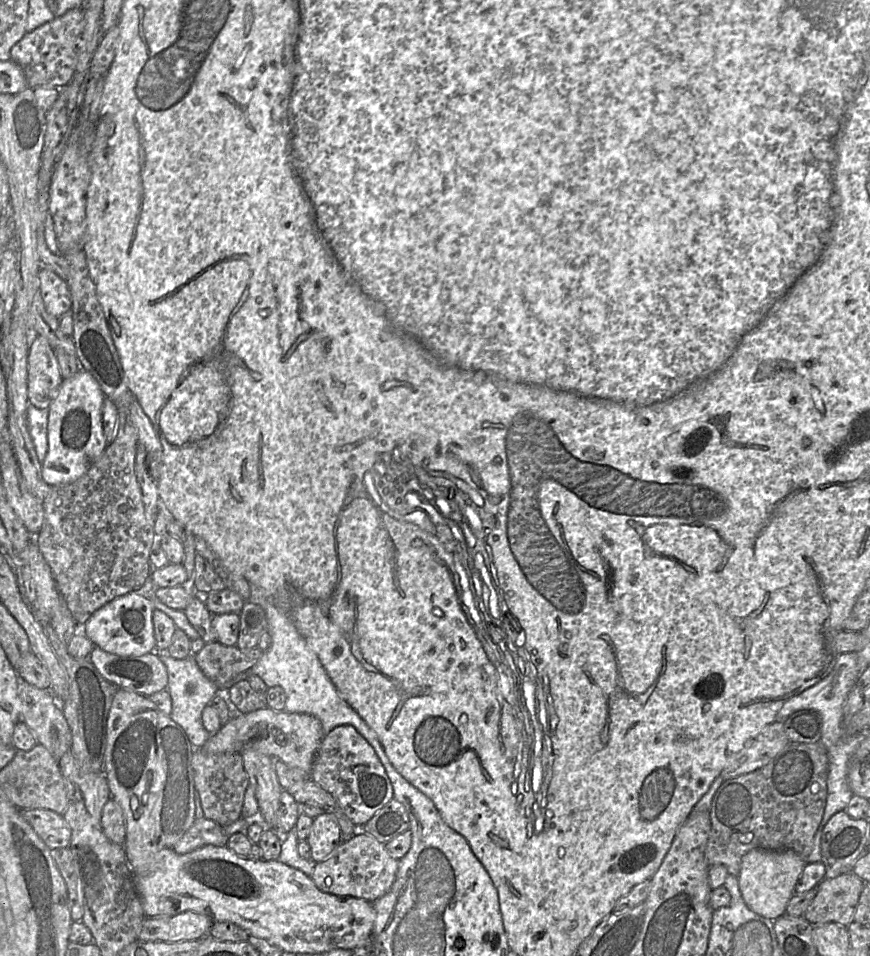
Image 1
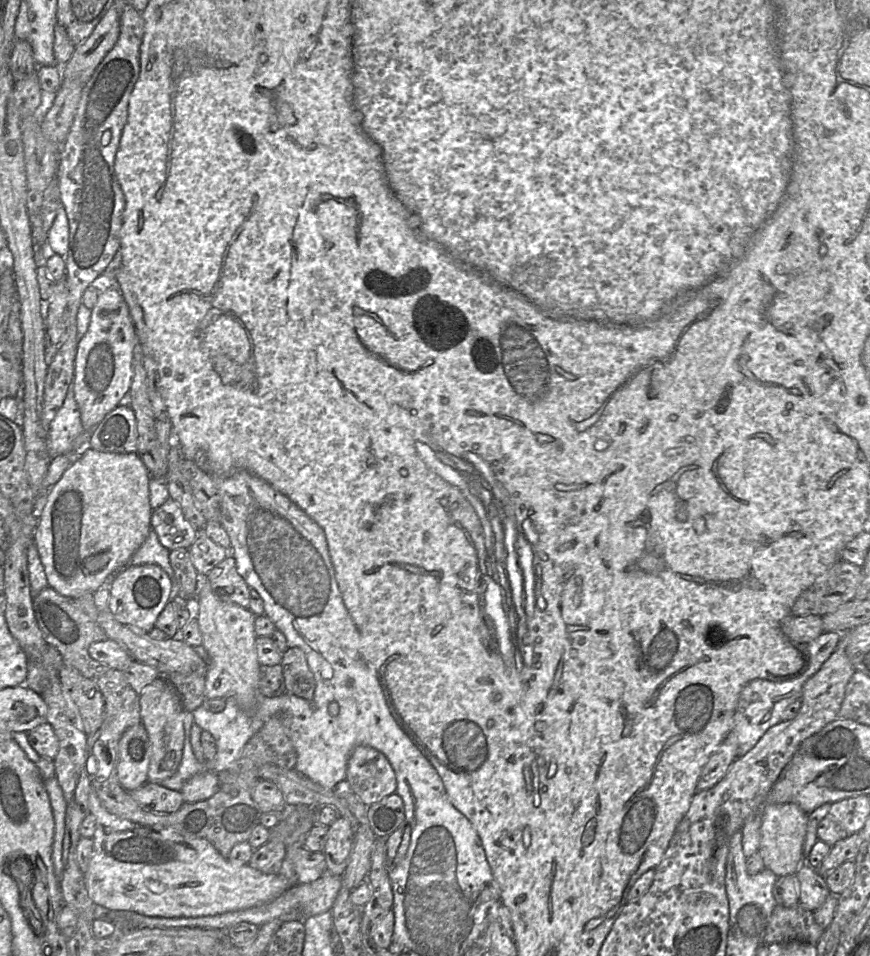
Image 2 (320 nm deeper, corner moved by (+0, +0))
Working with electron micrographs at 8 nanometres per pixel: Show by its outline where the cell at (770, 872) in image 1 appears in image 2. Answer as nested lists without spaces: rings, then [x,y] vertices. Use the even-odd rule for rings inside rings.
[[[797,804],[763,805],[761,840],[758,852],[763,859],[765,869],[771,870],[777,877],[795,875],[803,860],[803,844],[806,835],[808,814]]]

